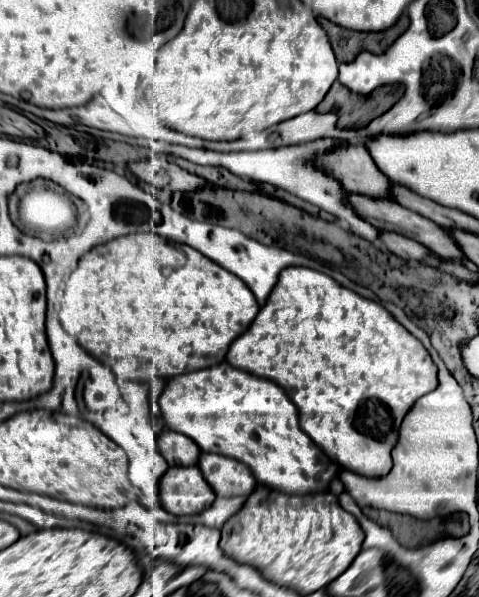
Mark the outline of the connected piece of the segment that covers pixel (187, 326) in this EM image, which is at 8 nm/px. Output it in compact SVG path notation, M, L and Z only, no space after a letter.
M135 233L97 245L79 261L71 277L65 279L59 321L91 357L109 365L123 383L149 381L153 377L171 379L175 375L219 365L229 345L247 331L257 313L259 303L247 285L197 249L167 241L155 233Z

